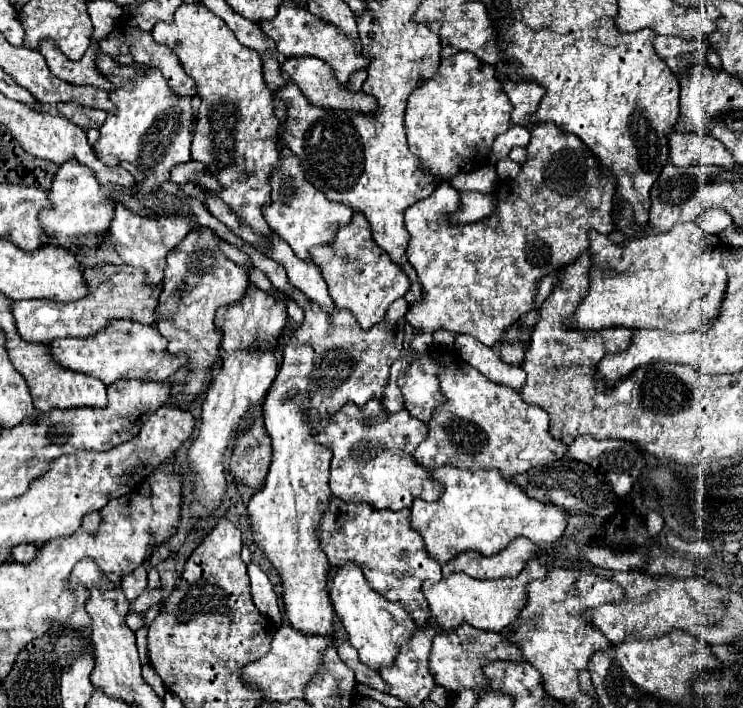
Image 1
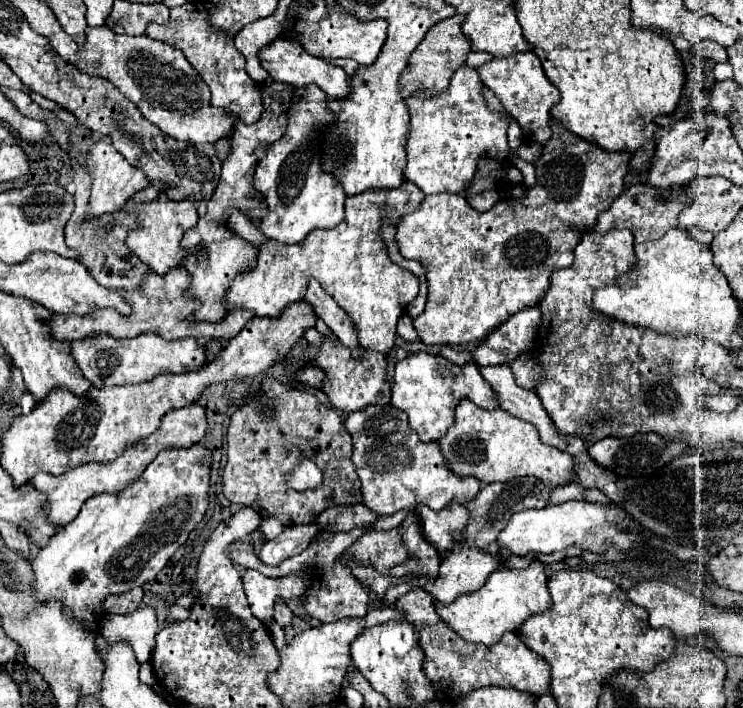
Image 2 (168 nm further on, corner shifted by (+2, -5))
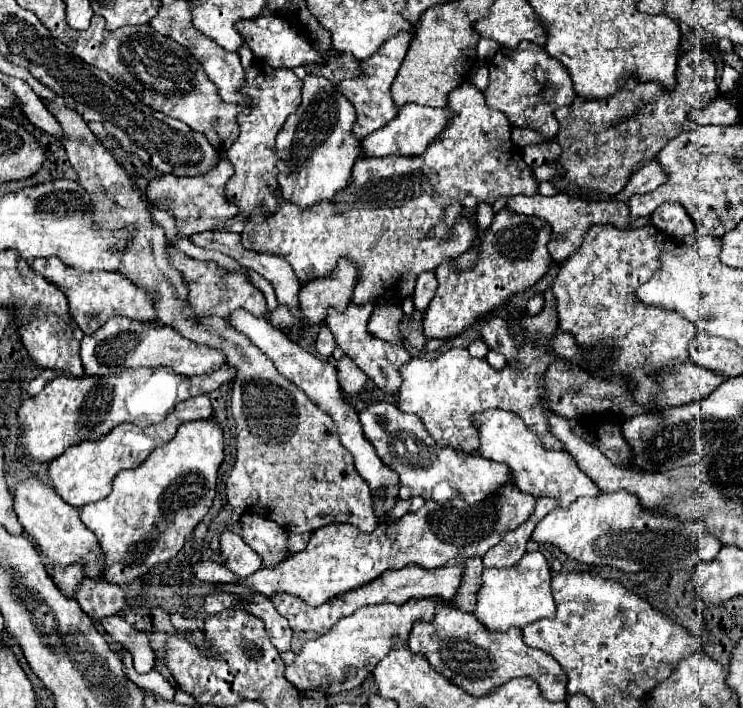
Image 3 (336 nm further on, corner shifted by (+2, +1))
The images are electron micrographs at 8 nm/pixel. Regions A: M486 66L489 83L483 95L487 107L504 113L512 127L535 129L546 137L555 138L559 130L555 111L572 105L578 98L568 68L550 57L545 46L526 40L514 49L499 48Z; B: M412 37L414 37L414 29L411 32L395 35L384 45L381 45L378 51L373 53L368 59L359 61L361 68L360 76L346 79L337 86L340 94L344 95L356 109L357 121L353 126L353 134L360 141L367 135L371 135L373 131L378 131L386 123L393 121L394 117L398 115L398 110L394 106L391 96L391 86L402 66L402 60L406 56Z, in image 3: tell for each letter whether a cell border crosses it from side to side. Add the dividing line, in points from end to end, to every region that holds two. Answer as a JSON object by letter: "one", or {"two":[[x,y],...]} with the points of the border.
{"A":"one","B":"one"}

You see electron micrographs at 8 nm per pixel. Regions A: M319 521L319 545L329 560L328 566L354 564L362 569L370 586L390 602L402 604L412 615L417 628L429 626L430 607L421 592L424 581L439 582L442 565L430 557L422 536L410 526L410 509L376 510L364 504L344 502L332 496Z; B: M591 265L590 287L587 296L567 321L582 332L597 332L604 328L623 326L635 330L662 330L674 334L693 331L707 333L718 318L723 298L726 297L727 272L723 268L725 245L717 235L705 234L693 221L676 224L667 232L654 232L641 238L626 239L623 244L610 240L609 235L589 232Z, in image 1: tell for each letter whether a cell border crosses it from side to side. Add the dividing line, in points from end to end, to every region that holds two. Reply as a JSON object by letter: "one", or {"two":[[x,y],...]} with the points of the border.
{"A":"one","B":"one"}

